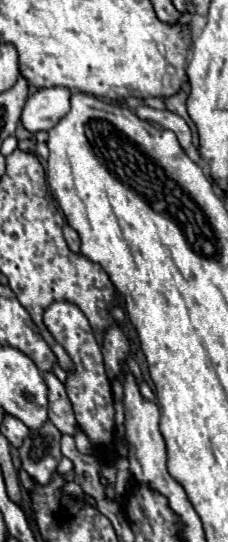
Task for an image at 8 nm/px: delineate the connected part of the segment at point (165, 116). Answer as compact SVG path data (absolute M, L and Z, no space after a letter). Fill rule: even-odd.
M150 106L136 108L136 114L142 120L148 120L152 124L158 124L158 126L166 128L166 130L172 130L176 134L182 150L188 150L192 146L192 132L190 132L188 124L178 114L174 114L170 110L156 110L156 108L150 108Z

